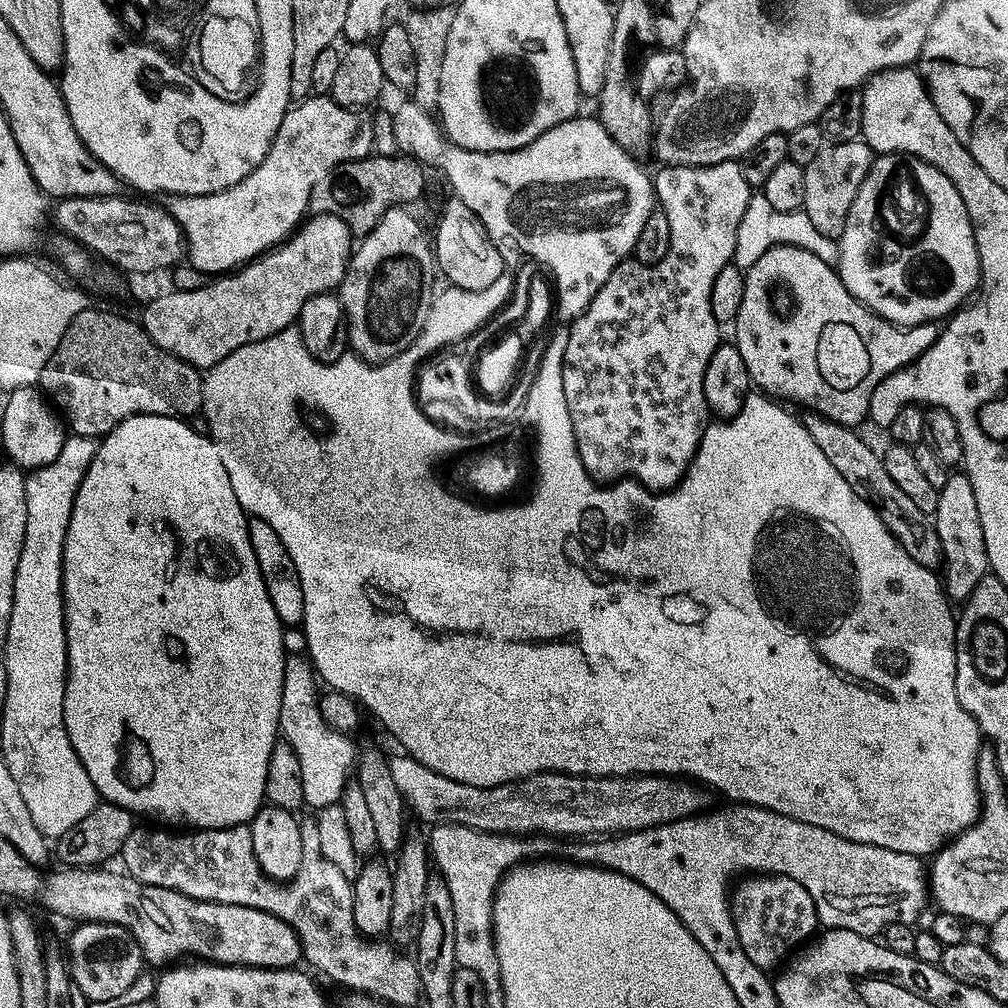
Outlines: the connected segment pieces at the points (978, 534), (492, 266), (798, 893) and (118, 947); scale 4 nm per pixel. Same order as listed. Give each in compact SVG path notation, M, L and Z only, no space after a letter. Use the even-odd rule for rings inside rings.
M967 474L949 475L946 486L940 489L934 523L942 544L940 554L943 591L949 601L967 602L974 594L974 590L978 590L978 582L982 582L982 578L990 574L986 534L982 530L982 514L978 510L972 479Z
M455 198L449 199L449 204L444 208L444 217L434 236L434 255L439 271L449 281L451 287L461 288L470 294L478 290L490 290L498 278L506 275L506 258L494 246L486 226L482 226L480 219L462 201Z
M758 874L745 880L730 898L735 929L750 962L760 971L771 972L796 946L816 934L820 926L816 904L805 887L786 875Z
M84 922L77 928L80 929L73 934L72 941L66 944L66 959L75 991L91 1003L108 1003L126 994L146 968L144 955L134 937L116 924Z

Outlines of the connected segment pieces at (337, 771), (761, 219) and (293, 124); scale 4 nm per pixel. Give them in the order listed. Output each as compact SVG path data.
M289 655L284 665L280 731L301 762L304 804L315 810L332 810L344 799L344 787L353 779L358 756L356 760L356 748L348 741L351 739L343 732L336 732L321 718L316 670L311 659L301 656Z
M756 194L753 195L750 206L746 206L746 218L742 218L742 226L738 226L738 246L734 264L741 270L753 268L758 258L766 255L771 248L801 248L814 254L814 258L822 258L822 262L827 264L836 266L840 262L839 243L826 238L826 234L821 234L804 211L782 214L782 210L774 210L774 206L766 202L763 194Z
M313 95L297 103L286 114L276 135L276 141L266 154L264 164L258 166L258 170L254 170L250 178L218 194L171 197L167 201L166 209L184 232L187 262L192 263L200 272L228 274L241 266L251 264L253 260L285 243L309 215L314 186L318 186L322 178L330 176L335 168L341 168L343 164L353 164L355 160L366 160L373 155L372 124L360 116L363 115L359 111L343 108L341 104L337 104L331 95Z

